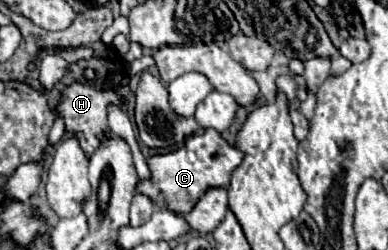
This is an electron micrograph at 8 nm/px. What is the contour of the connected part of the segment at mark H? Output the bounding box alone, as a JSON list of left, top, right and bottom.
[55,69,123,157]

